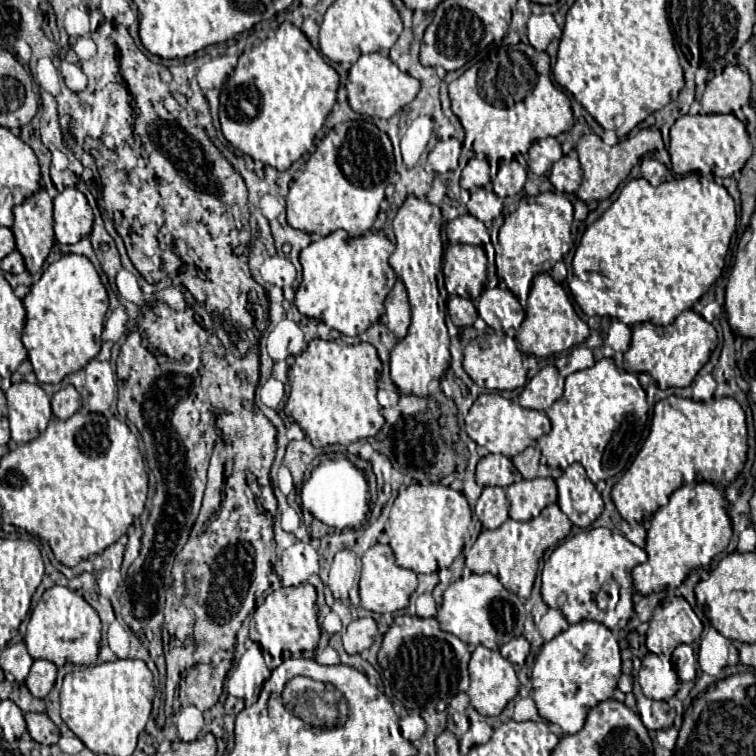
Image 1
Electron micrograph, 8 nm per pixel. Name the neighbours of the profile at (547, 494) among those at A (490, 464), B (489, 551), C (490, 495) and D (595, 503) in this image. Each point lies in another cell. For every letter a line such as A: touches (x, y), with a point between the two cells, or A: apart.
A: touches (512, 483)
B: touches (534, 517)
C: touches (508, 503)
D: touches (557, 491)

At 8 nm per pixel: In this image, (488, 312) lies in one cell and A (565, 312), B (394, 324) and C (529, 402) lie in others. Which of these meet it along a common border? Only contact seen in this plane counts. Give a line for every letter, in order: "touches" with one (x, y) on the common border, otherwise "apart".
A: touches (523, 320)
B: apart
C: apart

